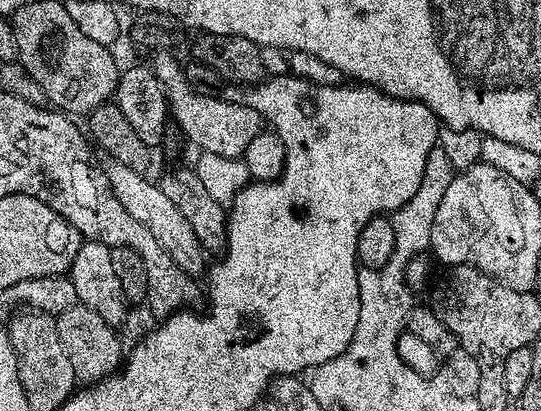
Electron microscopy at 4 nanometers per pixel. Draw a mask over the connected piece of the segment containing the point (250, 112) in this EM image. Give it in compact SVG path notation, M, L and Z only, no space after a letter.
M159 50L154 53L155 61L153 67L161 86L165 90L167 107L180 130L187 135L187 140L191 144L199 147L200 153L221 154L225 158L234 160L242 157L243 151L251 144L252 140L259 135L261 125L259 125L259 112L247 102L231 104L223 100L218 95L203 96L191 88L191 83L186 78L184 65L178 64L171 57L172 53L167 50Z

